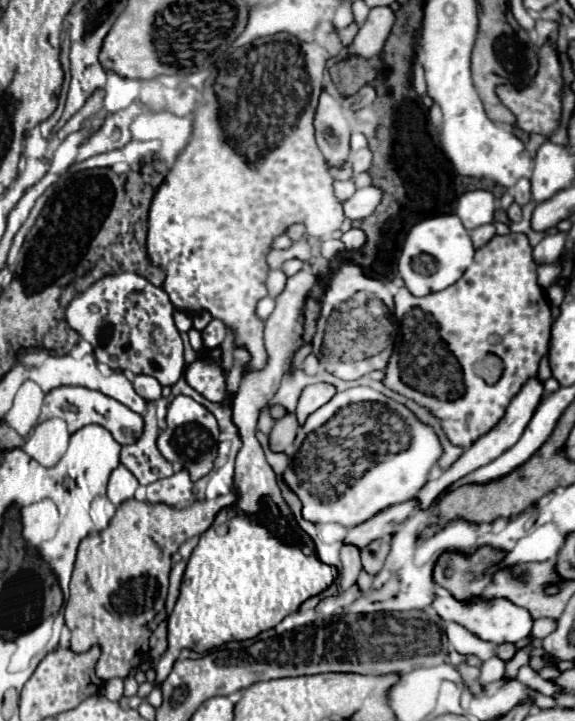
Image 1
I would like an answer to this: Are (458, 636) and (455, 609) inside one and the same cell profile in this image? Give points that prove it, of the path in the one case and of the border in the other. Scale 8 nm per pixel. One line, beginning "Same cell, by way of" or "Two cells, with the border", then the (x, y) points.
Two cells, with the border (445, 623), (456, 622), (470, 633), (475, 634), (477, 638), (487, 642), (494, 642), (498, 645)

